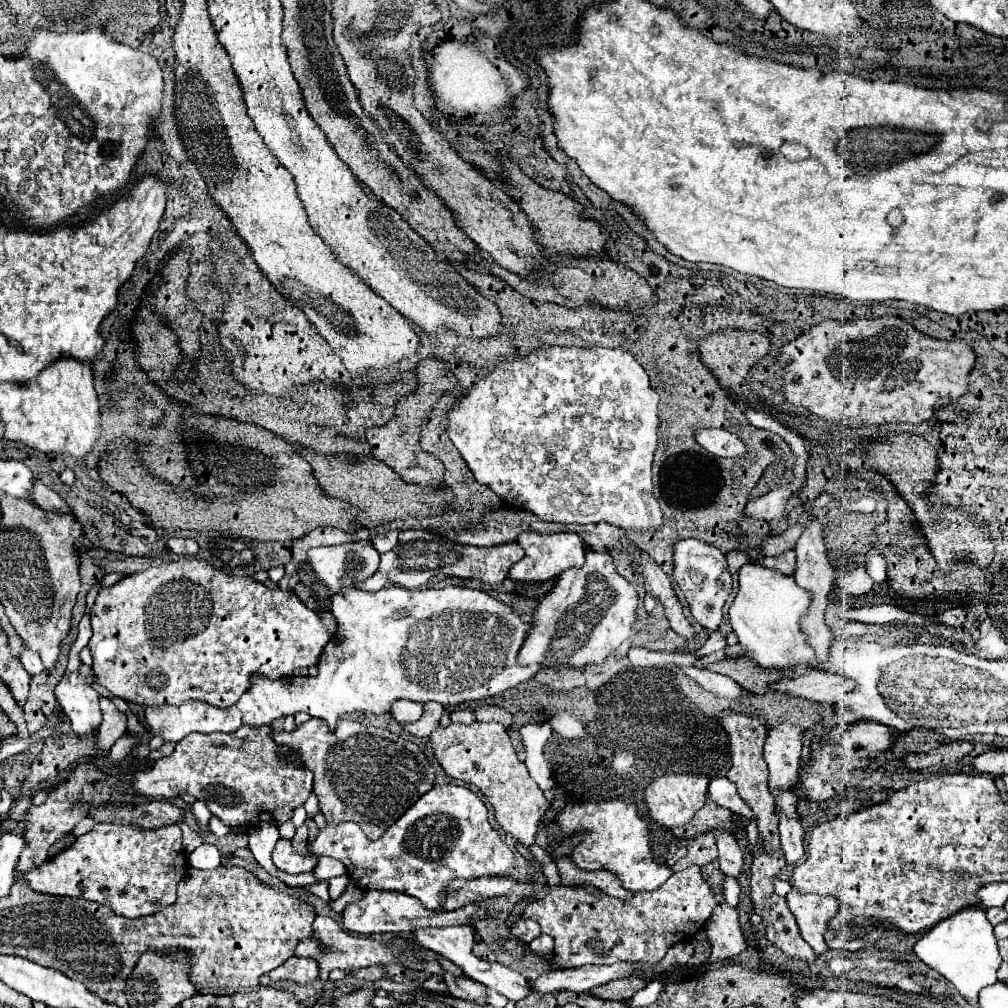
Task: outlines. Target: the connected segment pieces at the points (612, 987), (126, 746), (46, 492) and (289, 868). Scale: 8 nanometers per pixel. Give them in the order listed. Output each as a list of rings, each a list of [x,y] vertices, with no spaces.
[[[624,977],[616,981],[608,981],[608,985],[600,985],[592,989],[590,993],[600,999],[612,999],[612,1001],[628,1001],[634,997],[636,991],[646,987],[646,979],[640,977]]]
[[[128,735],[120,737],[120,739],[112,745],[112,749],[110,749],[110,759],[112,759],[114,763],[126,759],[126,757],[132,753],[132,747],[134,747],[134,745],[138,745],[138,739],[128,737]]]
[[[32,479],[32,495],[34,495],[34,501],[36,505],[44,507],[44,509],[54,509],[54,511],[62,511],[62,513],[72,513],[68,509],[68,505],[50,489],[46,487],[44,483],[40,483],[38,479]]]
[[[280,839],[274,847],[272,861],[280,871],[286,871],[290,875],[300,875],[300,873],[310,873],[314,871],[318,859],[314,855],[300,855],[292,849],[292,843],[286,839]]]

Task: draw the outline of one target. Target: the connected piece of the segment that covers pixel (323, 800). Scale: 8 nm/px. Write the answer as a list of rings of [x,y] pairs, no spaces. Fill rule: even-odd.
[[[310,719],[304,725],[298,725],[292,733],[272,731],[272,741],[296,751],[300,761],[304,763],[304,769],[314,773],[314,793],[320,801],[320,809],[326,821],[332,825],[354,821],[372,841],[380,837],[400,815],[404,815],[406,809],[412,807],[424,793],[428,793],[436,779],[432,765],[428,763],[426,755],[420,751],[418,745],[386,729],[366,727],[358,721],[340,719],[336,727],[330,729],[326,721]]]

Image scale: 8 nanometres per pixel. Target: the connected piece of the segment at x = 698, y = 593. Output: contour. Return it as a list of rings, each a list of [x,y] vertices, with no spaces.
[[[684,539],[674,545],[674,579],[684,591],[694,619],[708,631],[716,631],[722,621],[722,609],[732,593],[732,577],[726,567],[726,555],[700,539]]]

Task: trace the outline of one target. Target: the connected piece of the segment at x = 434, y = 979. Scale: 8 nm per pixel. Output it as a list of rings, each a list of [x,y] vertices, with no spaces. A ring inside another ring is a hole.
[[[430,975],[424,983],[422,983],[422,989],[426,991],[432,991],[432,993],[446,993],[446,983],[440,975]]]

